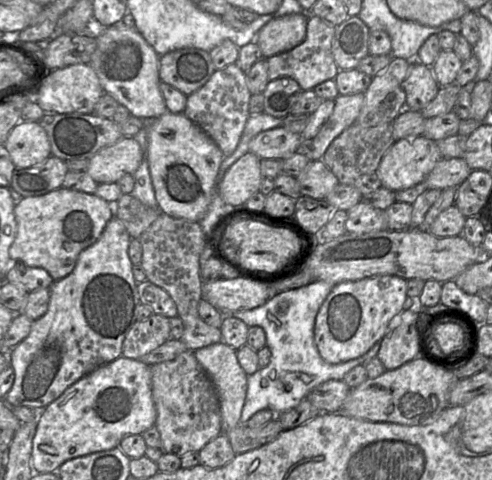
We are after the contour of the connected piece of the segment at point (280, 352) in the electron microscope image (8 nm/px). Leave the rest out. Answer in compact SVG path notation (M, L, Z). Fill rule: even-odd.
M314 281L300 288L272 295L267 302L260 307L245 311L235 311L233 313L223 313L224 316L232 316L242 320L248 327L259 326L264 329L266 334L266 346L272 353L270 362L266 367L258 369L254 374L248 375L247 377L247 393L241 412L241 424L247 422L255 413L263 409L270 409L276 414L281 414L295 408L316 386L329 380L343 380L344 376L354 367L358 365L366 366L369 360L377 356L381 341L376 342L374 346L361 357L340 364L327 363L320 356L314 341L315 319L321 305L334 286L335 285L324 281ZM281 304L286 305L286 312L279 311Z

